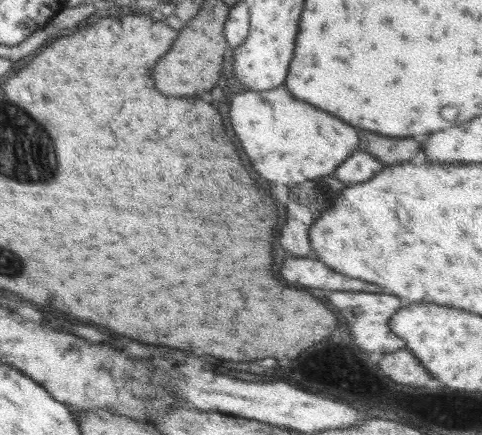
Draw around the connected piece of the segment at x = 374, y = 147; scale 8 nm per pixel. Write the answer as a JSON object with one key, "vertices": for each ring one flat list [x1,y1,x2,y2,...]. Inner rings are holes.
{"vertices":[[360,131,358,150,372,154,382,160,386,165,408,162,420,153,420,141,416,139,392,139,384,135,372,135,370,131],[374,139,374,141,372,141]]}

